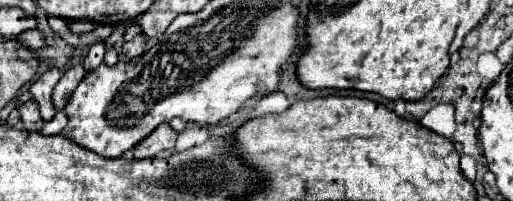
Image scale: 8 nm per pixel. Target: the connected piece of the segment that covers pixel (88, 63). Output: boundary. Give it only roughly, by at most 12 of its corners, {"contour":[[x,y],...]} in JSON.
{"contour":[[91,45],[83,67],[87,73],[103,63],[105,45]]}

